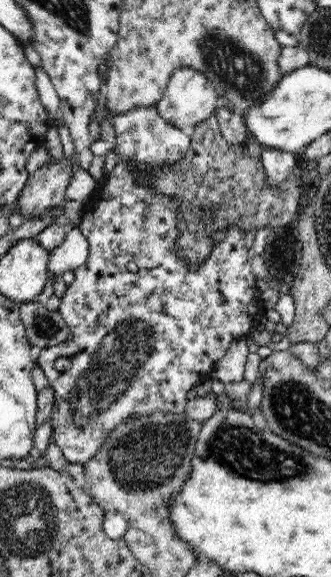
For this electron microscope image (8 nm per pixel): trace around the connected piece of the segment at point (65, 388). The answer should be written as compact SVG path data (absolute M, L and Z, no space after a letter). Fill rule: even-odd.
M155 105L140 106L130 110L130 112L120 112L120 114L111 114L107 108L104 108L104 111L104 120L109 120L115 127L113 141L115 152L118 155L118 163L109 175L106 176L106 179L100 182L95 197L86 203L81 223L78 226L86 240L88 240L89 258L83 266L74 271L74 281L66 287L57 309L66 321L70 334L63 343L42 349L36 360L40 368L45 372L49 382L48 385L52 387L54 393L54 408L49 418L49 421L52 423L51 436L67 462L74 464L88 462L102 448L102 444L106 444L108 434L122 420L127 420L132 416L137 416L137 418L140 418L140 416L152 416L154 412L174 412L176 414L183 412L189 402L186 393L191 388L199 385L202 380L208 378L215 366L215 362L218 362L218 359L225 355L230 345L242 338L246 338L252 332L252 328L257 327L258 322L264 316L263 302L259 298L259 291L255 284L256 279L252 272L250 261L248 261L248 249L244 245L245 232L240 230L240 227L236 227L236 225L228 227L227 231L214 231L210 258L206 258L200 264L198 270L194 270L194 272L193 270L188 270L187 262L179 257L174 248L174 242L178 238L178 206L173 203L172 198L157 192L147 182L141 182L134 175L135 171L144 173L151 169L162 169L178 163L190 149L190 134L185 134L178 128L168 125L168 122L159 115ZM60 356L65 356L71 362L68 370L63 372L58 371L54 367L56 358L60 358Z

